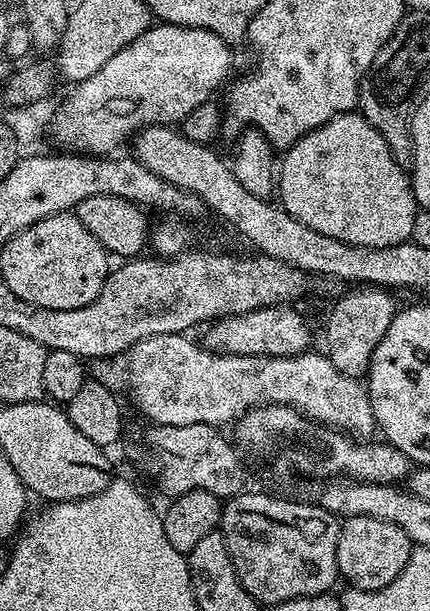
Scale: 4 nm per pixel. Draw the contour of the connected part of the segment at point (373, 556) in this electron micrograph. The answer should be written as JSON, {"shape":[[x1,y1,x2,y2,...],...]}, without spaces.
{"shape":[[353,516,346,519,340,525,339,539,337,540,337,564,342,581,347,581,348,587,357,590,380,590,385,584,393,584,393,580,401,578,401,568,409,564,409,556,413,549,413,543,397,524,389,524,385,520,377,520,373,516]]}

